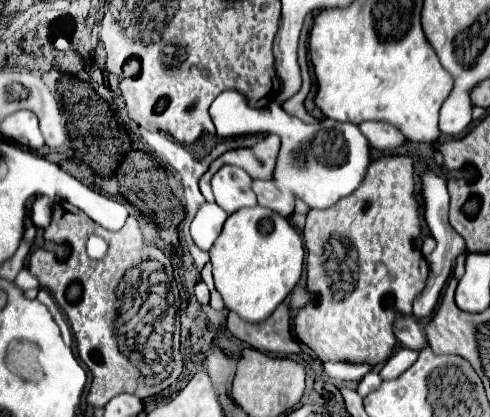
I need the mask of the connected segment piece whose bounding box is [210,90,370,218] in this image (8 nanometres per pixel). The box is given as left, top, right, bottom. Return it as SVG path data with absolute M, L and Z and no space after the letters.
M226 90L222 92L210 106L210 118L216 126L216 134L236 136L236 134L260 134L260 132L274 132L282 138L282 148L278 154L278 164L274 170L274 184L278 190L268 190L268 182L254 180L252 188L258 196L258 204L266 206L284 218L294 212L296 196L308 208L328 208L336 204L340 198L352 194L366 170L370 166L370 142L362 136L360 128L350 122L336 122L324 120L320 124L304 124L302 120L286 114L278 104L270 104L262 110L250 108L246 98L240 92Z

